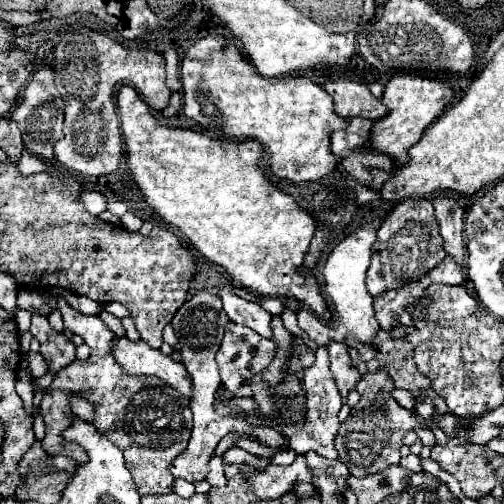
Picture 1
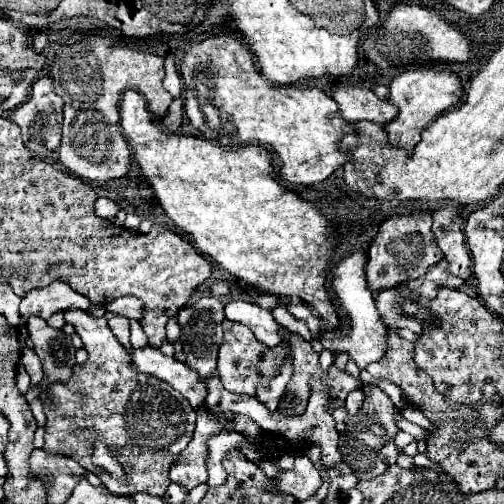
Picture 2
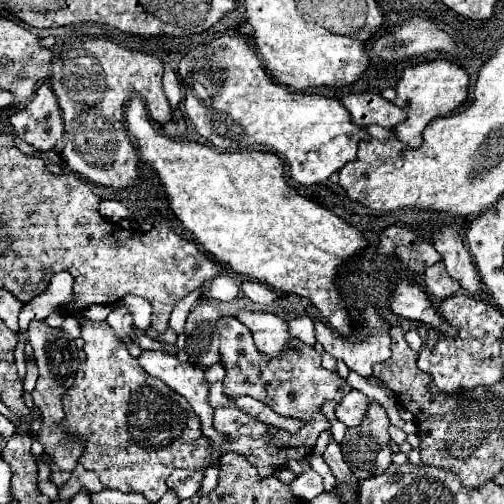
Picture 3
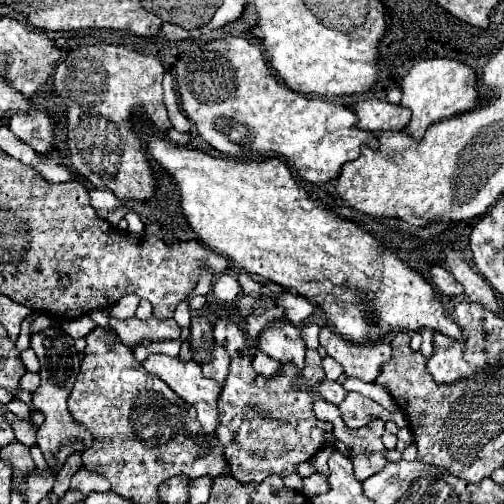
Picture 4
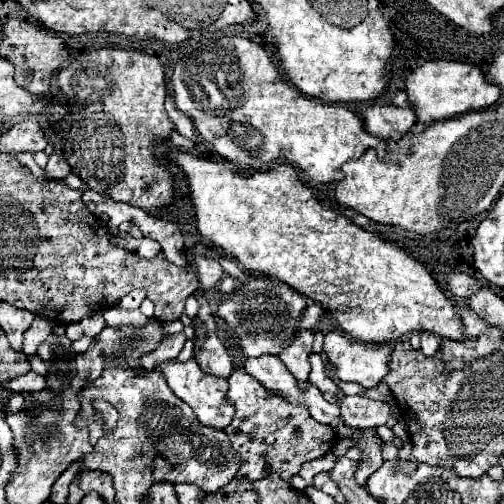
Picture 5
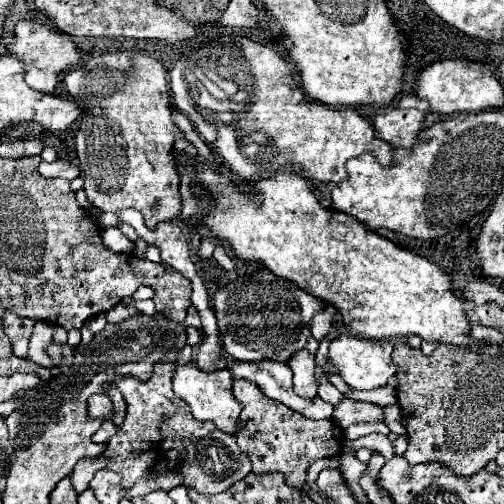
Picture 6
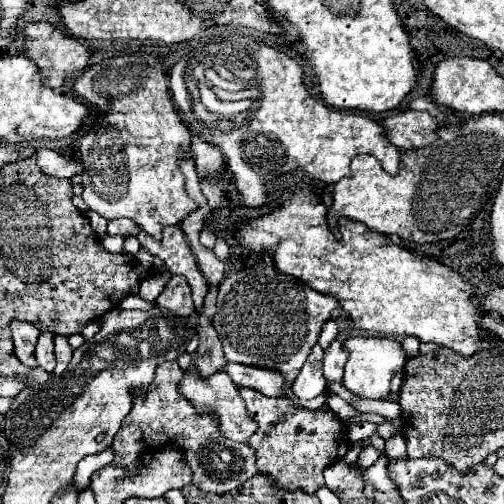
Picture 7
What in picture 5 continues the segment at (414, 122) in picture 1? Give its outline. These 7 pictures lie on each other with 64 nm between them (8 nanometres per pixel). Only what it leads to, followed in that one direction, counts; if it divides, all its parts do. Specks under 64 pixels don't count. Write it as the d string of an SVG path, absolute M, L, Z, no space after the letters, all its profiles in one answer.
M430 60L418 70L414 70L406 80L408 100L414 104L418 122L426 124L430 120L444 120L464 112L482 110L492 106L500 98L500 88L492 84L482 68L476 64L466 64L458 60Z

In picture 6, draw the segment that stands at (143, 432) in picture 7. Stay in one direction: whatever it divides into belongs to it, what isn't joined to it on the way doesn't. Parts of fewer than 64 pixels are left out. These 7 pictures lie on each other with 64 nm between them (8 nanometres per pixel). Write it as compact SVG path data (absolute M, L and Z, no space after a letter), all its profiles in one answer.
M162 363L154 368L148 382L132 376L120 376L120 380L116 380L116 386L128 404L128 412L122 428L108 440L104 450L110 458L106 468L120 472L124 488L130 488L140 476L148 474L168 450L176 450L186 486L196 488L200 494L224 492L252 472L252 462L248 454L238 448L232 436L220 432L212 422L200 422L190 414L188 404L184 404L184 400L180 400L172 390L174 370L176 364Z

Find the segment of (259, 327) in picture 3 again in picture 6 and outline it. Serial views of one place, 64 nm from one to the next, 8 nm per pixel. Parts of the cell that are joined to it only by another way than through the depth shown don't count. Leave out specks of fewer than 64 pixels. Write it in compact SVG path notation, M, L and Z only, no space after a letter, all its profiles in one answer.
M310 338L304 352L298 352L288 362L290 370L294 372L294 392L304 400L310 400L318 394L316 352L318 352L318 340Z

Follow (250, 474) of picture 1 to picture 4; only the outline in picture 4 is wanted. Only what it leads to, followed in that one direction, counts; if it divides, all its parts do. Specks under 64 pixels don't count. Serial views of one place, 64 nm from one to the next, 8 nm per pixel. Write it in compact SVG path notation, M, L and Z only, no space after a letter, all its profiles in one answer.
M312 474L310 478L304 478L304 490L302 490L302 494L306 494L308 498L324 494L328 490L330 490L330 486L328 486L328 478L326 476Z

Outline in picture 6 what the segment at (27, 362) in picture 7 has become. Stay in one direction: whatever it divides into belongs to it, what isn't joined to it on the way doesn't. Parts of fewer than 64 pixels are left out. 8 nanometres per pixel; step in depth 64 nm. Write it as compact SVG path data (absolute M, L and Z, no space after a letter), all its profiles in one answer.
M6 312L4 332L8 334L14 346L14 354L18 358L28 358L28 340L32 338L32 328L34 328L34 320L20 318L14 312Z

